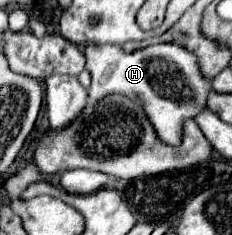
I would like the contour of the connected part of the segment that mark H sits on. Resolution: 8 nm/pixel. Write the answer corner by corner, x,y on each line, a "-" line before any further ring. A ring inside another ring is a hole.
90,43
84,53
86,69
92,75
90,99
98,101
108,93
120,93
130,99
138,99
138,103
146,107
146,115
154,123
160,139
170,145
180,143
184,119
194,117
206,107
210,81
200,75
196,57
184,47
178,47
174,43
160,43
134,53
126,53
120,45

